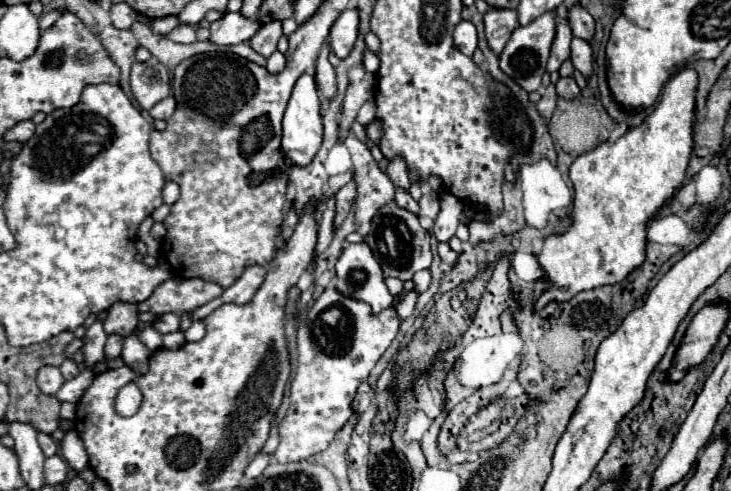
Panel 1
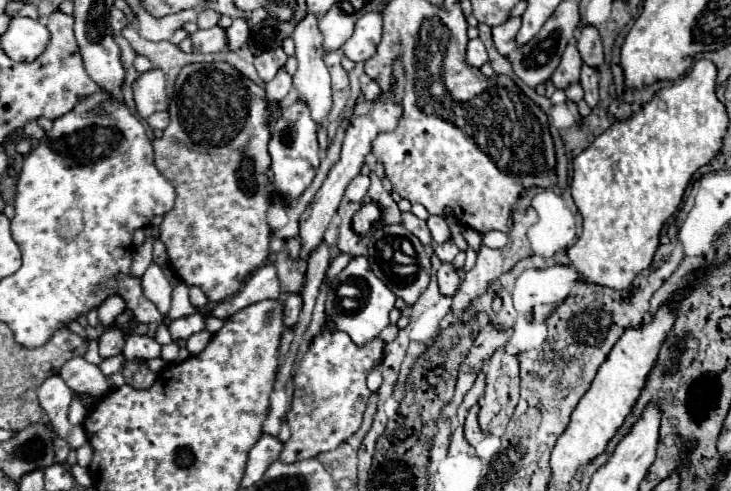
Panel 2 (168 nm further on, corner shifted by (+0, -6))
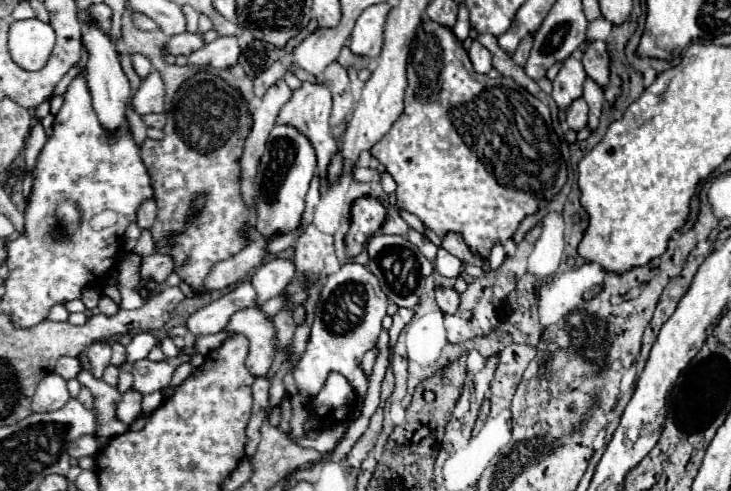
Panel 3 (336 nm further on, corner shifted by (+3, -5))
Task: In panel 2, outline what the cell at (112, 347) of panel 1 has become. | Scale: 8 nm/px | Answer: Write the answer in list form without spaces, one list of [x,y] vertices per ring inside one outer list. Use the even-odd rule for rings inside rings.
[[[119,354],[119,356],[113,356],[113,358],[107,358],[107,360],[103,360],[103,364],[101,364],[99,368],[101,368],[101,372],[103,372],[105,376],[111,376],[111,374],[117,374],[117,372],[121,372],[125,362],[127,362],[127,360],[125,360],[125,356],[123,356],[123,354]]]

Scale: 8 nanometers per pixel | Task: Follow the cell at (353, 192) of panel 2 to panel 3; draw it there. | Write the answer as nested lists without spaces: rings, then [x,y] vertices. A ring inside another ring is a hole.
[[[356,167],[352,179],[358,181],[358,183],[366,183],[366,181],[380,181],[380,173],[374,171],[374,169],[360,169],[360,167]]]

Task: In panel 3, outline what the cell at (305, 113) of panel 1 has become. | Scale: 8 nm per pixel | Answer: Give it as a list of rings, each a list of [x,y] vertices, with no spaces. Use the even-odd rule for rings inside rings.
[[[276,125],[270,131],[266,151],[258,163],[258,173],[254,177],[256,229],[260,235],[288,233],[300,225],[300,217],[304,213],[304,197],[308,193],[314,171],[316,153],[308,137],[292,125]]]

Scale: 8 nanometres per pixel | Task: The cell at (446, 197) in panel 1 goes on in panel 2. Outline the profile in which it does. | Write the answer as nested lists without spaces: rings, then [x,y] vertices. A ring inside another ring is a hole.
[[[445,242],[445,244],[433,244],[433,252],[437,254],[437,258],[441,262],[451,262],[457,254],[459,254],[459,248],[455,246],[455,242]]]

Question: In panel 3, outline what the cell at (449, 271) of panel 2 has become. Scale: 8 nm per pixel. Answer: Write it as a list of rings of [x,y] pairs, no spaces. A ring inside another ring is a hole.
[[[436,287],[436,303],[444,313],[454,313],[458,309],[458,293],[450,287]]]

